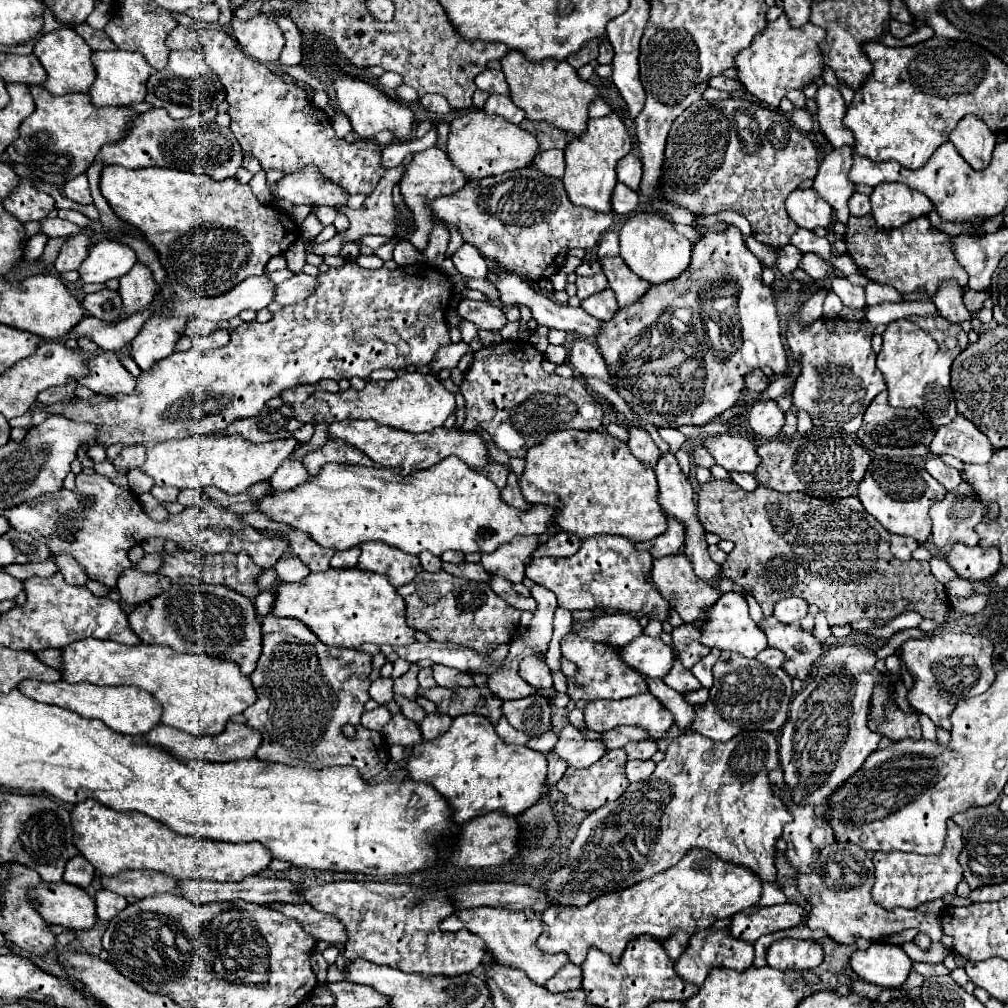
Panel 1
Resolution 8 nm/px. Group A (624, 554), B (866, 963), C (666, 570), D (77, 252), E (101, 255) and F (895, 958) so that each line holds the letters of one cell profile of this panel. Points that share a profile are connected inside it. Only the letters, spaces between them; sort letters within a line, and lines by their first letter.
A
B F
C
D
E

